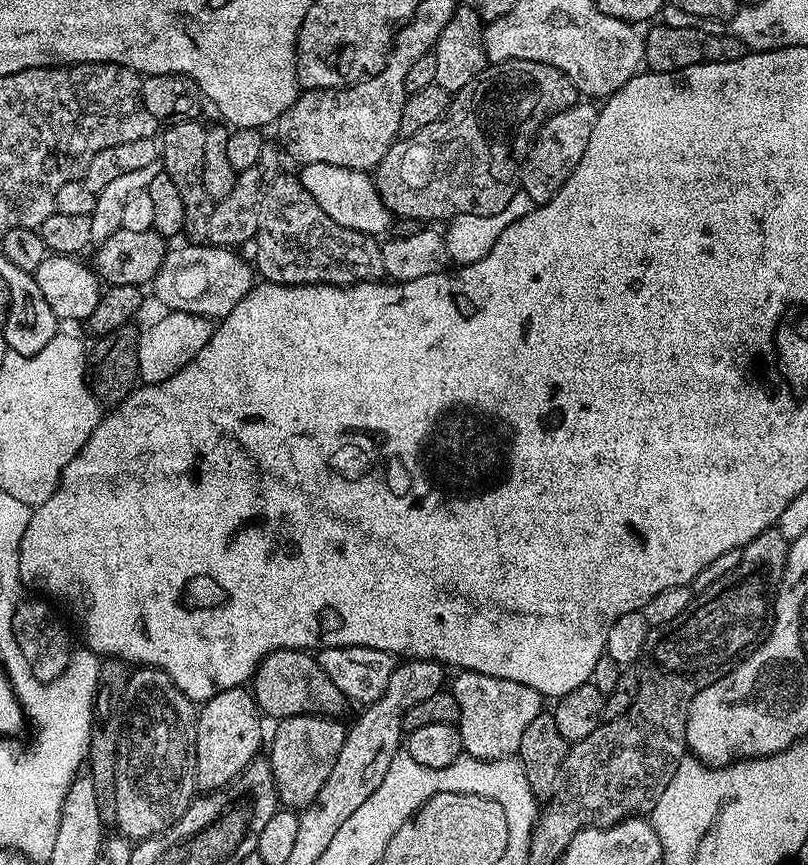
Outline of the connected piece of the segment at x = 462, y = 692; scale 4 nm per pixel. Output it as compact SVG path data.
M461 671L457 676L460 677L452 685L450 684L450 691L458 702L460 711L458 727L464 752L476 760L507 760L515 757L520 751L522 734L526 726L530 726L530 722L534 722L534 718L538 718L538 714L542 711L542 697L534 690L530 690L530 686L522 686L518 682L510 682L486 674Z

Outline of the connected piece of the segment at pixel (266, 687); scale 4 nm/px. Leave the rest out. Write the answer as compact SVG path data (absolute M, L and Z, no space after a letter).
M280 648L272 652L256 668L256 674L250 681L250 691L256 698L256 707L265 717L273 716L273 721L290 718L294 715L316 715L326 717L343 717L344 707L349 707L350 701L326 678L326 670L322 670L319 659L311 651L298 648Z

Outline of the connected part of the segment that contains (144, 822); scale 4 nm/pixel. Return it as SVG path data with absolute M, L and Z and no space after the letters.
M147 666L133 671L131 675L129 675L123 707L126 711L122 716L120 741L118 742L118 762L116 763L116 789L112 795L112 799L116 802L116 819L114 824L115 827L120 827L122 835L129 836L129 838L132 839L132 842L139 842L146 838L150 838L151 836L162 834L162 830L166 830L174 822L178 822L178 818L182 818L182 814L186 814L186 810L192 805L193 799L197 795L196 717L198 715L198 708L190 698L186 698L186 694L182 694L182 690L178 690L178 686L174 686L174 682L165 672L161 672L159 668L150 668Z

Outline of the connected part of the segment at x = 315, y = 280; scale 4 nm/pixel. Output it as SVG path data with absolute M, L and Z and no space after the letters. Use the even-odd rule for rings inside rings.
M295 175L280 176L269 183L264 189L262 210L258 218L258 230L254 237L256 244L256 260L254 268L260 272L269 284L359 284L361 282L376 282L384 276L380 244L375 239L358 230L346 230L338 226L310 198L310 194L302 186Z

